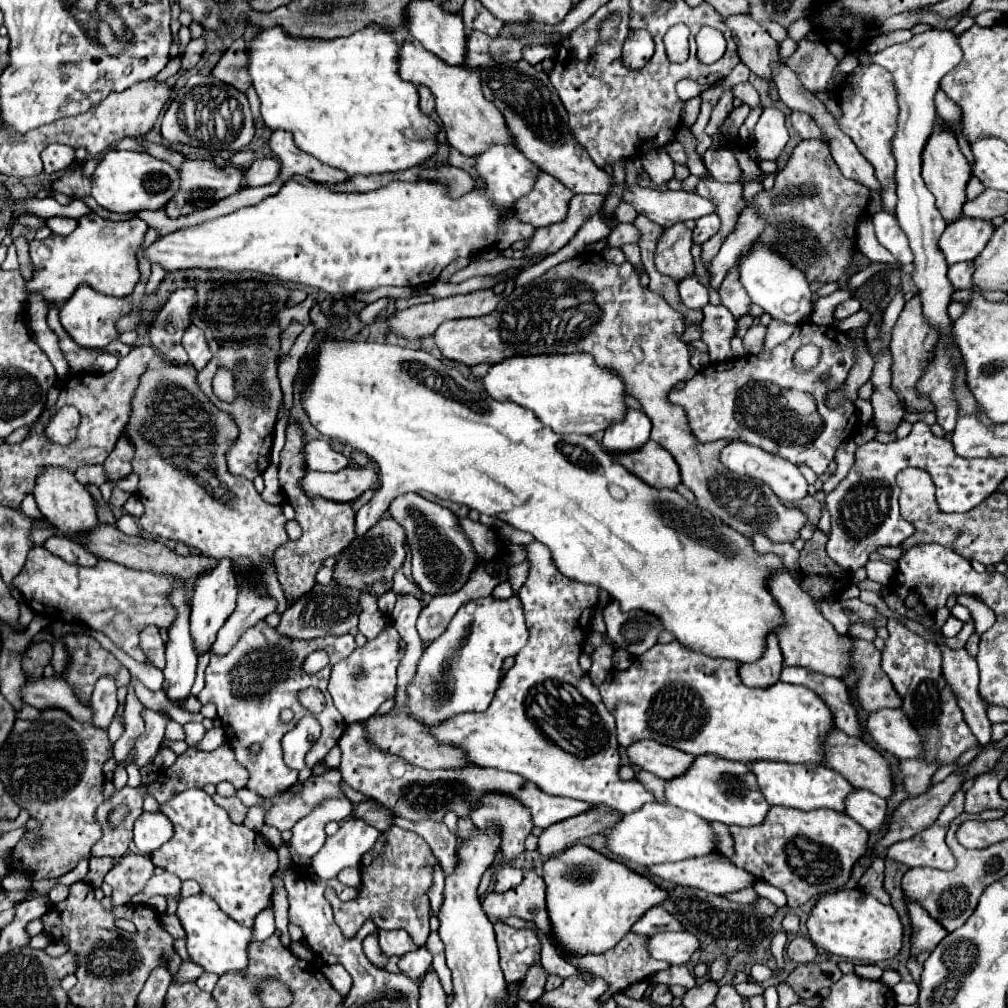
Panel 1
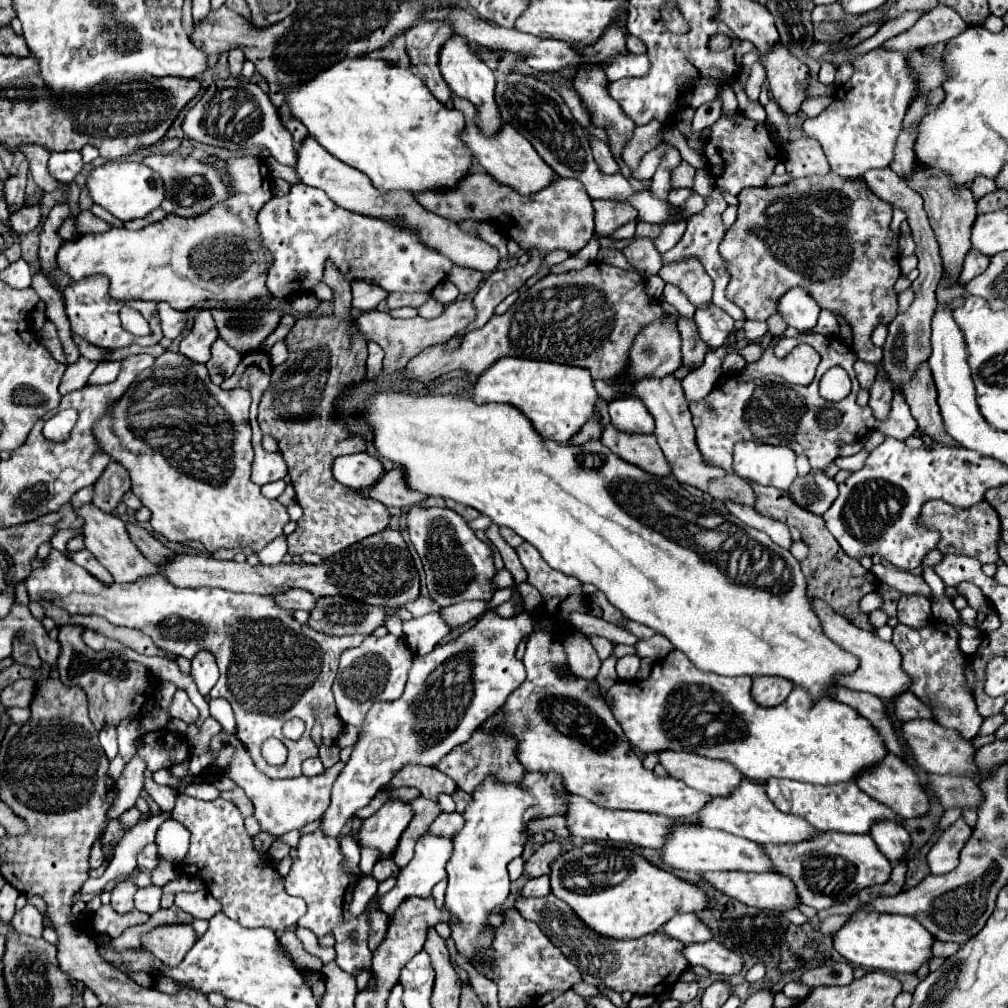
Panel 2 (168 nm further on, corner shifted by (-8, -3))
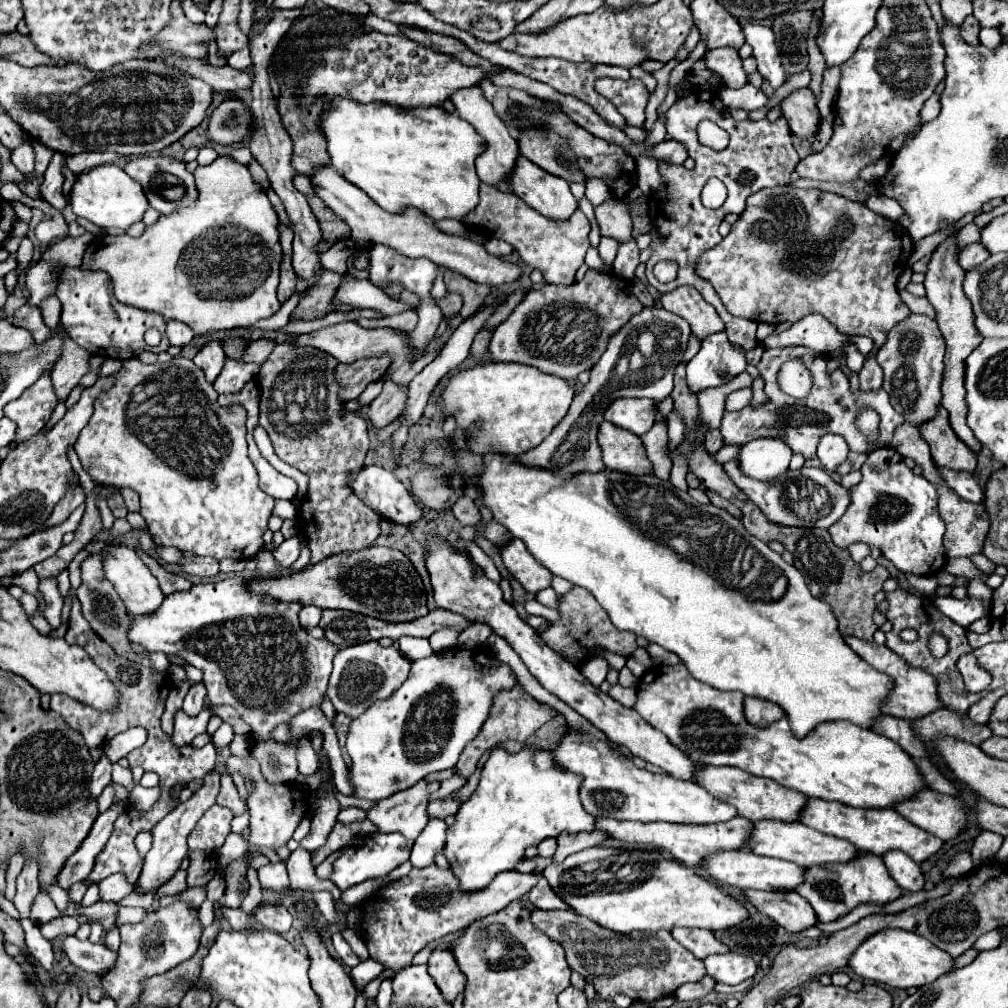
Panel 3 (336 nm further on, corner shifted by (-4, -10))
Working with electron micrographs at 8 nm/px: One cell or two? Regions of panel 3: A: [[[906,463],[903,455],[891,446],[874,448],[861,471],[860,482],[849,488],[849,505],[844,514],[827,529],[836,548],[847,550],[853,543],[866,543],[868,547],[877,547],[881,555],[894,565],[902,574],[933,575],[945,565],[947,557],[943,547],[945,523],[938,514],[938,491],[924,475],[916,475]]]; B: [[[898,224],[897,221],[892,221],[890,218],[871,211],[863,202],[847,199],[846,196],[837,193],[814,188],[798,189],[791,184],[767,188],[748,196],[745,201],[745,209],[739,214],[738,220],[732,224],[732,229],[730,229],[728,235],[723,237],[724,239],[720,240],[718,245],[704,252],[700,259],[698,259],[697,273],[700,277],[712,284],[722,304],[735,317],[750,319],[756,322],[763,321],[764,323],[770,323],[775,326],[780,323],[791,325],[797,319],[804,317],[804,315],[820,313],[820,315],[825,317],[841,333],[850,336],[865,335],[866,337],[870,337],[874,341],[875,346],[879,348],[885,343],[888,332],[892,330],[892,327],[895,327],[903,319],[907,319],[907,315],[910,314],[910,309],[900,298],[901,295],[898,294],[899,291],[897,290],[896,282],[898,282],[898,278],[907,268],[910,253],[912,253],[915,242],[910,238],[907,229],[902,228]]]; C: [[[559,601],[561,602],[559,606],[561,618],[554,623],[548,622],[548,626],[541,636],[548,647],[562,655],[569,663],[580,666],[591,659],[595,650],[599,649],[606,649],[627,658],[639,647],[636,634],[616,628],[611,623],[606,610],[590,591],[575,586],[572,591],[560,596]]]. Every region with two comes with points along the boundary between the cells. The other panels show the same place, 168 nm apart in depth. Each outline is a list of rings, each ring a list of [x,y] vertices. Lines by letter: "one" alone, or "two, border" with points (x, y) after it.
A: one
B: one
C: one

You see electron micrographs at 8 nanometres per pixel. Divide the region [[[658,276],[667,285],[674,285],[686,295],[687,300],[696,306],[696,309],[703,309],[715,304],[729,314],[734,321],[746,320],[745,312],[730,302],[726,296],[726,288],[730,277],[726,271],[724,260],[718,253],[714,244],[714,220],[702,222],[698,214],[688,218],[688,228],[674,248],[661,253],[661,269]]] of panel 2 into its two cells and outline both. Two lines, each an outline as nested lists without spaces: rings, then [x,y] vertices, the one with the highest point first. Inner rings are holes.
[[[694,214],[688,218],[688,228],[685,229],[684,235],[681,236],[678,244],[674,248],[661,253],[661,265],[680,262],[688,258],[697,259],[704,268],[705,274],[708,274],[710,279],[713,280],[713,303],[715,306],[724,310],[736,322],[746,320],[745,312],[739,306],[730,302],[726,296],[726,288],[730,282],[730,277],[726,271],[724,260],[722,260],[718,253],[718,248],[714,244],[714,220],[702,222],[702,218],[698,218],[698,214]]]
[[[688,258],[661,265],[658,276],[666,286],[674,285],[679,288],[696,309],[707,308],[713,304],[713,280],[705,274],[704,268],[697,259]]]

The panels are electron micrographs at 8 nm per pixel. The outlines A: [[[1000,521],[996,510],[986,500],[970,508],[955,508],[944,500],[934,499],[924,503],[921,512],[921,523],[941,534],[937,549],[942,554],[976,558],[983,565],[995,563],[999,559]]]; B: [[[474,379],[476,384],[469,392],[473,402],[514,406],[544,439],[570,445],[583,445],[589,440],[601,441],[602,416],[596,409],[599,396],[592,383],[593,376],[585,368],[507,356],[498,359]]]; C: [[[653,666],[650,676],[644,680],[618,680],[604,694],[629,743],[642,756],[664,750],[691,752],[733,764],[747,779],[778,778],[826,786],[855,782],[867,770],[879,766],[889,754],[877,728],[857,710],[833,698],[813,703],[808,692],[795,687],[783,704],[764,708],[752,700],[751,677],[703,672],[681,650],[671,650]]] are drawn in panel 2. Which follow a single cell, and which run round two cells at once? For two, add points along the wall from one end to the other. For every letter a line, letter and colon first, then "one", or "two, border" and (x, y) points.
A: one
B: two, border (595, 408), (583, 425), (567, 442)
C: one

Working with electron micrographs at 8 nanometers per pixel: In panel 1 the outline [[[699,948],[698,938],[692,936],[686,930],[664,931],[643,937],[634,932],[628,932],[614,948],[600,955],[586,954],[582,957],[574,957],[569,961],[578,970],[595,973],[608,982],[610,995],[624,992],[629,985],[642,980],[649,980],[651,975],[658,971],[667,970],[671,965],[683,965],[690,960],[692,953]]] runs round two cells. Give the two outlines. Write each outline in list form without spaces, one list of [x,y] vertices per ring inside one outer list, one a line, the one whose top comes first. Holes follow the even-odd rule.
[[[686,930],[664,931],[649,935],[645,942],[649,957],[670,965],[683,965],[699,948],[698,938]]]
[[[628,932],[614,948],[607,953],[600,955],[586,954],[582,957],[574,957],[569,961],[574,964],[578,970],[595,973],[596,976],[603,977],[608,982],[608,992],[610,995],[624,992],[629,985],[642,980],[649,980],[651,975],[659,973],[658,971],[667,970],[671,965],[665,961],[654,960],[649,957],[645,942],[647,937],[636,935],[634,932]]]

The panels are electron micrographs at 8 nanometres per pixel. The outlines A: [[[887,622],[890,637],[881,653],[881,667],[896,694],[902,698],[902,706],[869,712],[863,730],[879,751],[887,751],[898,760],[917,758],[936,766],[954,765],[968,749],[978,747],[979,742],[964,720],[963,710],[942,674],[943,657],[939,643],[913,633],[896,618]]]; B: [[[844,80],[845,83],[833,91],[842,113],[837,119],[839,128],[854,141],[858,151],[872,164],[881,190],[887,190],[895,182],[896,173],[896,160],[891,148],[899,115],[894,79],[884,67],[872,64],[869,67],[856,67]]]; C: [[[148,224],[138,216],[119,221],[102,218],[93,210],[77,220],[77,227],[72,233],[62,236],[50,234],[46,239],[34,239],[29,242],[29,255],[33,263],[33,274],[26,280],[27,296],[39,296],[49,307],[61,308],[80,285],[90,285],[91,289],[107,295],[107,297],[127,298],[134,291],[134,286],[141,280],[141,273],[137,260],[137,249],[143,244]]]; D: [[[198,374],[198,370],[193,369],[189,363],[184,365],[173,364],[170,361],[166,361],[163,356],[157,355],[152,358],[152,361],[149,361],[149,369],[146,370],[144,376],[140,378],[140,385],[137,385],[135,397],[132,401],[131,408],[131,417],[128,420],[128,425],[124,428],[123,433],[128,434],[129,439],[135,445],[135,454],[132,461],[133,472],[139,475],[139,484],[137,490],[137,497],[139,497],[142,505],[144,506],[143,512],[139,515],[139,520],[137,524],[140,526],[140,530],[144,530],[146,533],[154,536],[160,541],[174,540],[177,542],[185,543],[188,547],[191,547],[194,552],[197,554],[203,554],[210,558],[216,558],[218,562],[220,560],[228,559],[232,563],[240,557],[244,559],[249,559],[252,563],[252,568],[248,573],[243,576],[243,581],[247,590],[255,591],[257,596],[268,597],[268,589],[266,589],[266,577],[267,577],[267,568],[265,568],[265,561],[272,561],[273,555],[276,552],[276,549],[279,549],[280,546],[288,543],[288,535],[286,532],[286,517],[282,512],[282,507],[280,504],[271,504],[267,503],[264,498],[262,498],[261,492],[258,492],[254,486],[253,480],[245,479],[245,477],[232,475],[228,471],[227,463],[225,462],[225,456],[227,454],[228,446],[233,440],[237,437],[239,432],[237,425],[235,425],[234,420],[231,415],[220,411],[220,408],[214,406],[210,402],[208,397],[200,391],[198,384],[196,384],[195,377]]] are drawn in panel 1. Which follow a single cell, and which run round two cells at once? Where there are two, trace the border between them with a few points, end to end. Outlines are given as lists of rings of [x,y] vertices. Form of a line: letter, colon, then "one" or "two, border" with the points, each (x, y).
A: two, border (901, 707), (901, 710), (921, 738), (922, 749), (918, 757)
B: one
C: one
D: one

